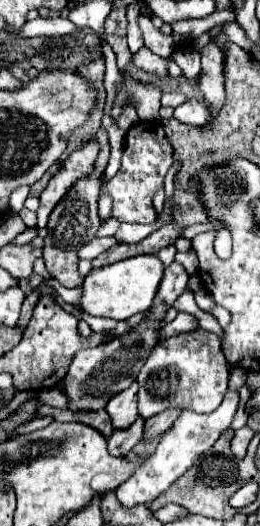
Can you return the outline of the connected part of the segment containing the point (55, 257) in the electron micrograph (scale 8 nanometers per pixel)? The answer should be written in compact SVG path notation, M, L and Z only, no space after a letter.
M104 128L98 130L98 142L100 142L100 158L96 160L96 166L92 168L92 174L88 178L80 178L76 186L56 204L56 208L50 214L48 222L48 234L44 238L44 248L42 248L42 258L46 262L46 270L50 276L54 276L62 286L74 288L82 284L82 276L78 274L78 250L88 244L96 236L96 230L100 228L100 218L98 218L98 196L100 196L100 176L106 170L108 158L110 158L110 142L108 142L108 132Z

